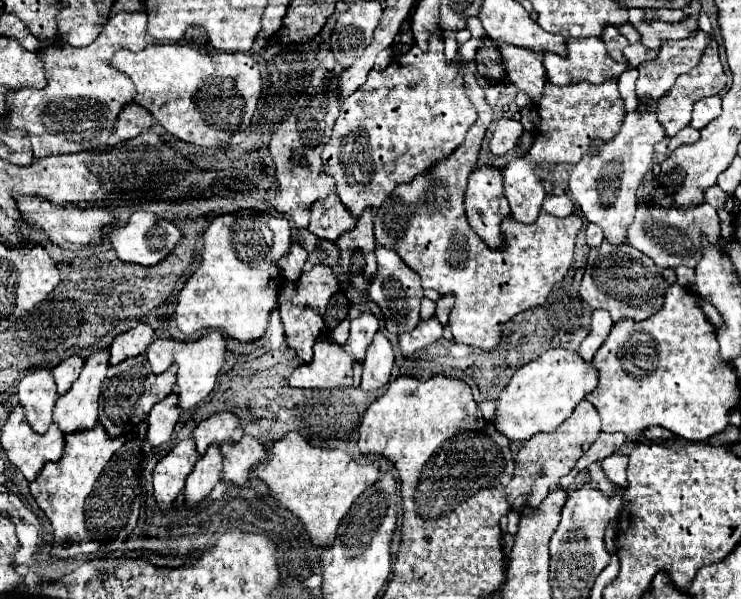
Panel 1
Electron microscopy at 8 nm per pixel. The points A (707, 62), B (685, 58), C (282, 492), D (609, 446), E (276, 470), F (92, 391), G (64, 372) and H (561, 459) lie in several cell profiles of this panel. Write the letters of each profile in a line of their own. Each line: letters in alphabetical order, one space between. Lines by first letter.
A
B
C E
D
F
G
H

